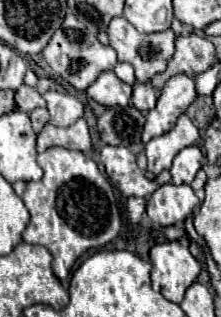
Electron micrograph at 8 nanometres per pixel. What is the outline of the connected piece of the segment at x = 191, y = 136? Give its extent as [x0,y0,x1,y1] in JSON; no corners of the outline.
[146,113,200,175]

